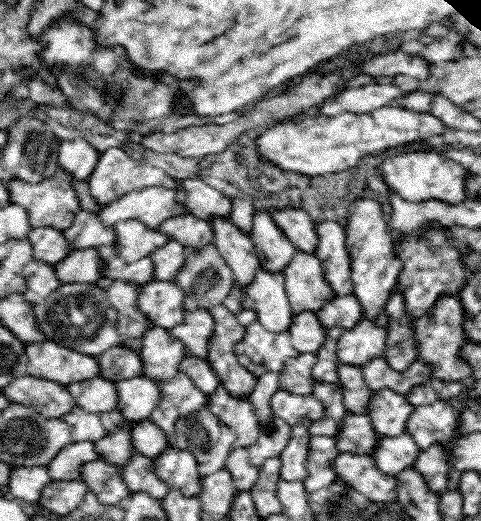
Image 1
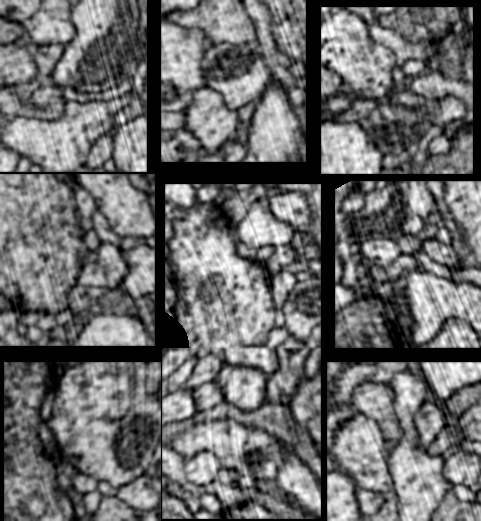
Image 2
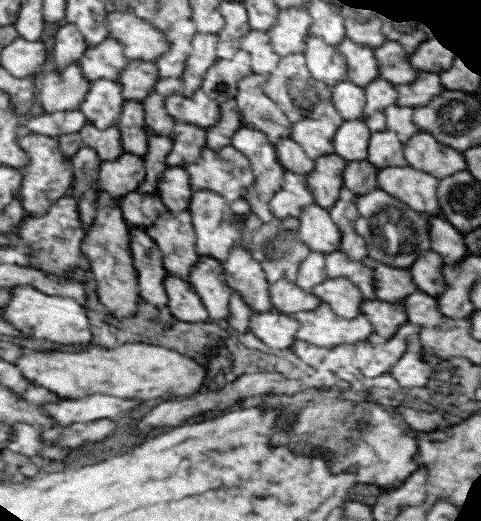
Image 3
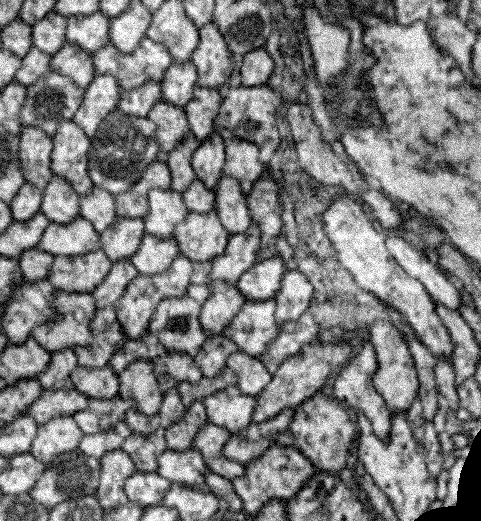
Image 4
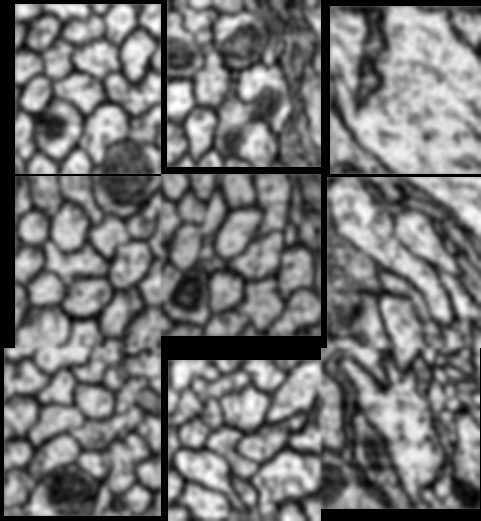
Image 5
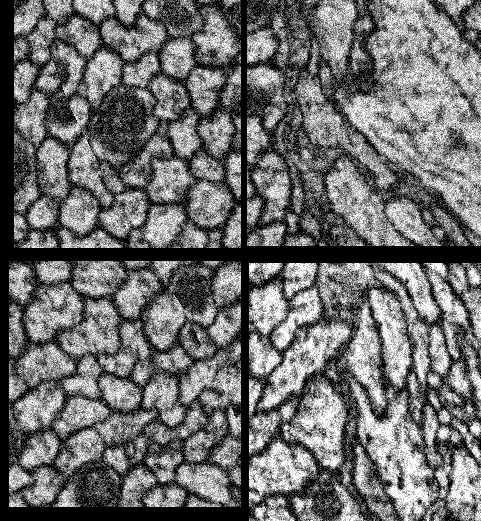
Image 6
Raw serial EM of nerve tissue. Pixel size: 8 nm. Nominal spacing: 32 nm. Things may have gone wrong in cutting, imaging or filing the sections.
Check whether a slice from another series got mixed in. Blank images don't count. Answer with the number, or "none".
2

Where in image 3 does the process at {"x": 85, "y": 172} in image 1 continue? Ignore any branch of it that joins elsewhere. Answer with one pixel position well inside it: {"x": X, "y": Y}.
{"x": 411, "y": 371}

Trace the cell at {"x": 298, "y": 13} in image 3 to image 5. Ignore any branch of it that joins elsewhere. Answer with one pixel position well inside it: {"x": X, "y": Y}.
{"x": 26, "y": 378}

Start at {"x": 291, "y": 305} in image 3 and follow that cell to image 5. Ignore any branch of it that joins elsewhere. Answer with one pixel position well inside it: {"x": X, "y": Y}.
{"x": 239, "y": 192}

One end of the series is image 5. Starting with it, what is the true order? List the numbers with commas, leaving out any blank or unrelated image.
5, 6, 4, 1, 3

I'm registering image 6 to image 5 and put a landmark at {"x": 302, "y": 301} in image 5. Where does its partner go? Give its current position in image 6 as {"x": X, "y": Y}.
{"x": 304, "y": 301}

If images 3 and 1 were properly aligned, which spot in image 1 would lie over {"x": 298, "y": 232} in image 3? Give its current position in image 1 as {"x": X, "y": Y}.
{"x": 185, "y": 297}

